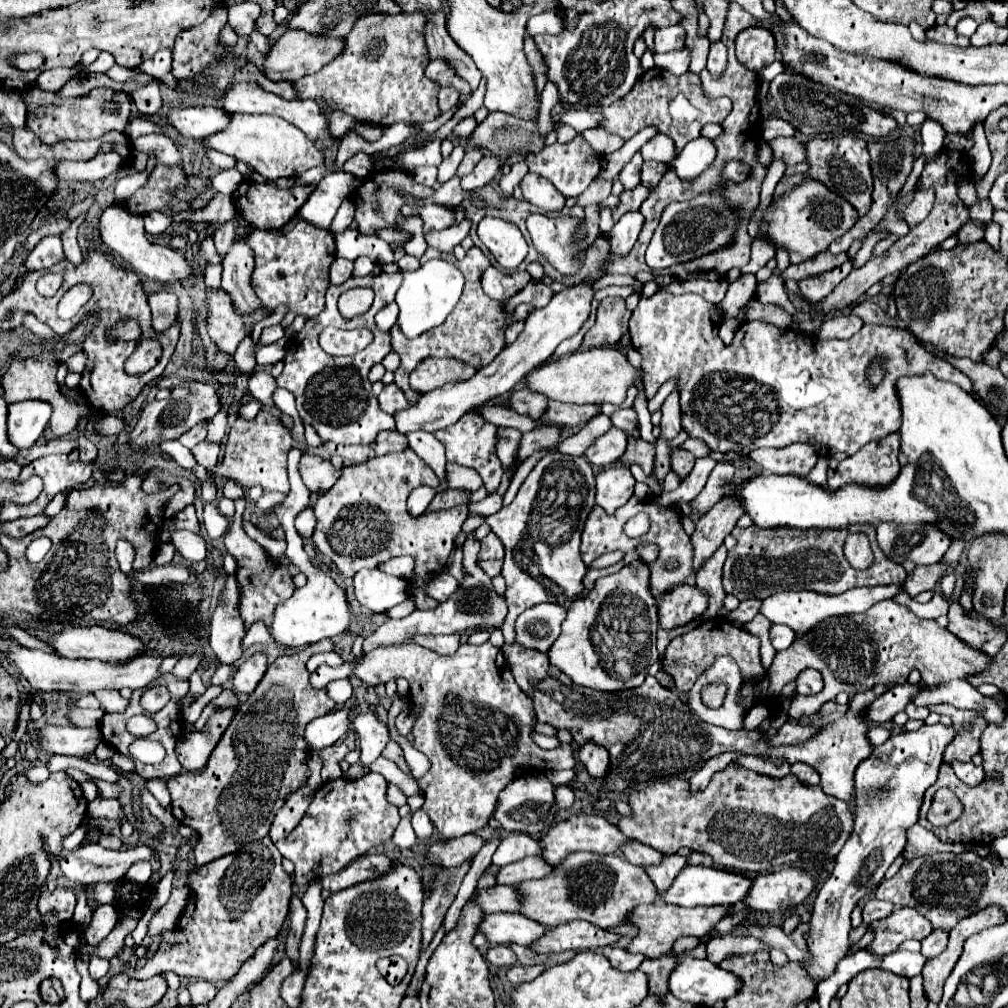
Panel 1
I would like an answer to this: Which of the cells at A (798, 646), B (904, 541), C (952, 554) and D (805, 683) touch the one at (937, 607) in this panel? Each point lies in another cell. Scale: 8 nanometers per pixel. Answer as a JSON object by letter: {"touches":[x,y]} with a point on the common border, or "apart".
{"A":{"touches":[912,611]},"B":"apart","C":"apart","D":"apart"}

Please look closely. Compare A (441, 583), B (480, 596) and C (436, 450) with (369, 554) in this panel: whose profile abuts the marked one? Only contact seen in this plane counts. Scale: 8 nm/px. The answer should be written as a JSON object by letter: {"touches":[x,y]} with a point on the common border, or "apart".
{"A":{"touches":[425,584]},"B":{"touches":[429,608]},"C":{"touches":[425,461]}}

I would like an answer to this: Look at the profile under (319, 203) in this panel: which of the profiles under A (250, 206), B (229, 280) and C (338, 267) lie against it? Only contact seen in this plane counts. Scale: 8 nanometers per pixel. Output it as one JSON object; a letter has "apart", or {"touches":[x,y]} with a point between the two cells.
{"A":{"touches":[304,201]},"B":"apart","C":"apart"}

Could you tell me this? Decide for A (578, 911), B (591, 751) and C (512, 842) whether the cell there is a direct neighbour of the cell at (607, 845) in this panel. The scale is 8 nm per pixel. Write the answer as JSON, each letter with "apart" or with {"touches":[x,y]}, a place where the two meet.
{"A":{"touches":[585,850]},"B":"apart","C":{"touches":[541,847]}}

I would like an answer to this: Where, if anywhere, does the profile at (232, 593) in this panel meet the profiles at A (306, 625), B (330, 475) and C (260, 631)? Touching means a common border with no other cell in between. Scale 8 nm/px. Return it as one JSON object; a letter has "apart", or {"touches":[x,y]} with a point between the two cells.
{"A":"apart","B":"apart","C":{"touches":[242,639]}}

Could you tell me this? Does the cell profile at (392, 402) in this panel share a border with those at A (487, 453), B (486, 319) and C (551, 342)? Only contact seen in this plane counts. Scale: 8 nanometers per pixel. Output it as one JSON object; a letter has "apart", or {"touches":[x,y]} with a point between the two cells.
{"A":"apart","B":{"touches":[402,393]},"C":{"touches":[401,410]}}

